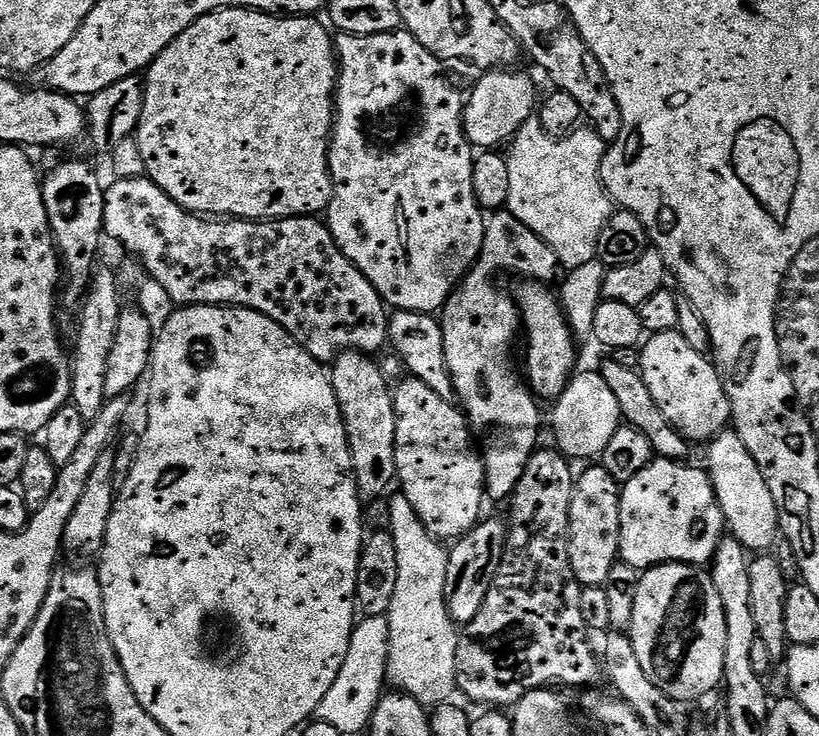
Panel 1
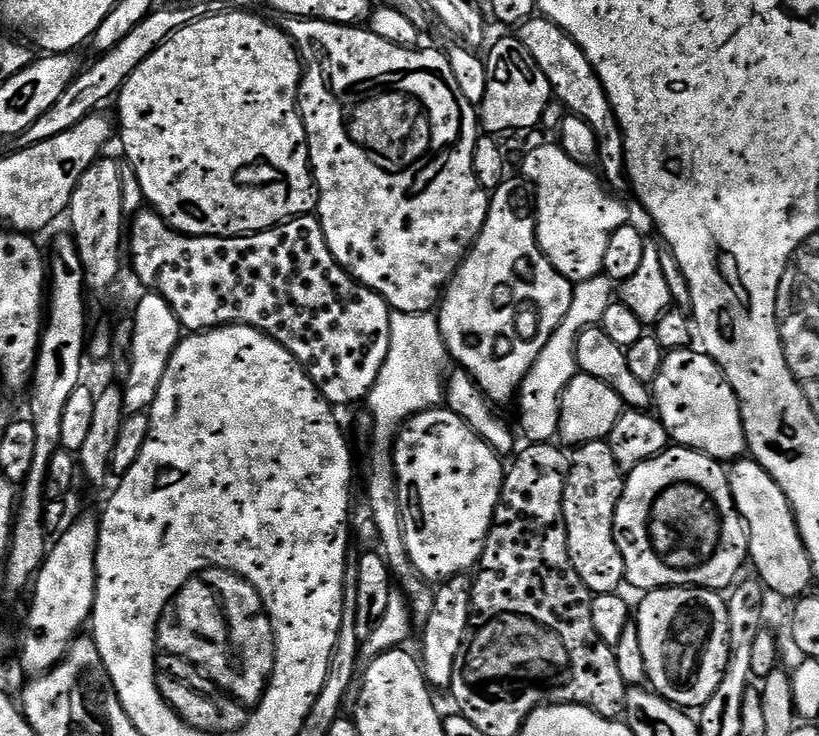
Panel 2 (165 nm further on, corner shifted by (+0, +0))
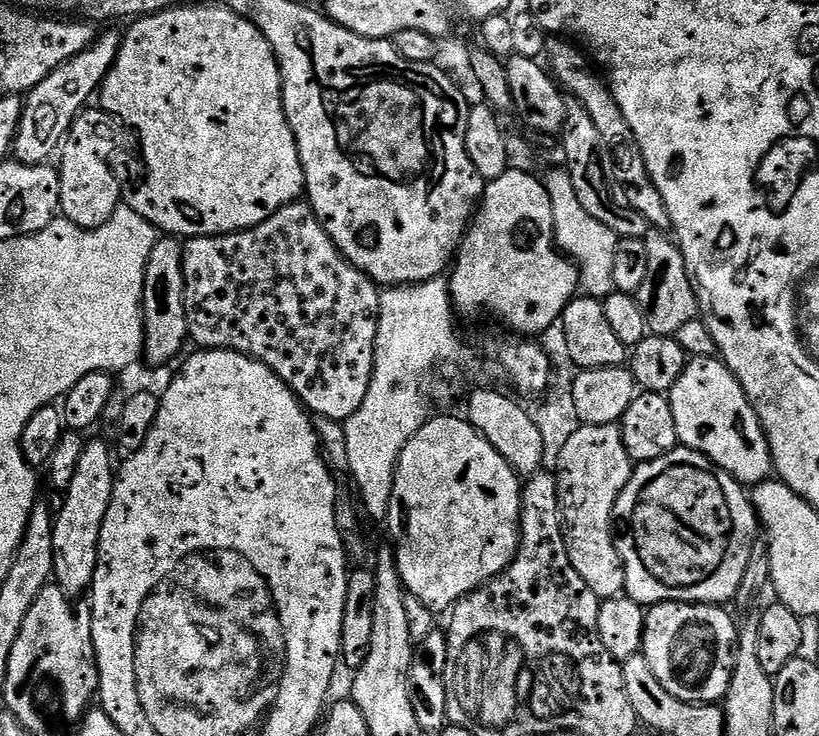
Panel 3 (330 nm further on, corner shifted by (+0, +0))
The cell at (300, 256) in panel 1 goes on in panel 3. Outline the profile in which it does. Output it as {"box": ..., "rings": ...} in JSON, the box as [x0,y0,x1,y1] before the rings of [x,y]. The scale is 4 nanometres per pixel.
{"box":[184,204,381,422],"rings":[[[311,204],[286,206],[266,222],[242,232],[189,239],[184,244],[184,277],[188,334],[197,349],[226,348],[252,356],[274,370],[305,409],[317,417],[343,422],[362,406],[374,370],[381,289],[336,249]]]}

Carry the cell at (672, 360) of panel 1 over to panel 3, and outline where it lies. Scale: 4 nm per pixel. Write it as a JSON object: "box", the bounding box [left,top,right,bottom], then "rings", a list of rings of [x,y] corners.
{"box":[667,359,773,486],"rings":[[[689,359],[688,365],[682,370],[682,378],[674,382],[672,391],[667,393],[667,398],[674,410],[674,426],[678,426],[678,438],[683,447],[707,456],[713,464],[717,464],[726,474],[730,474],[739,484],[745,486],[763,484],[773,475],[772,455],[758,414],[754,414],[754,406],[750,406],[738,378],[734,378],[734,374],[724,365],[723,360]]]}

